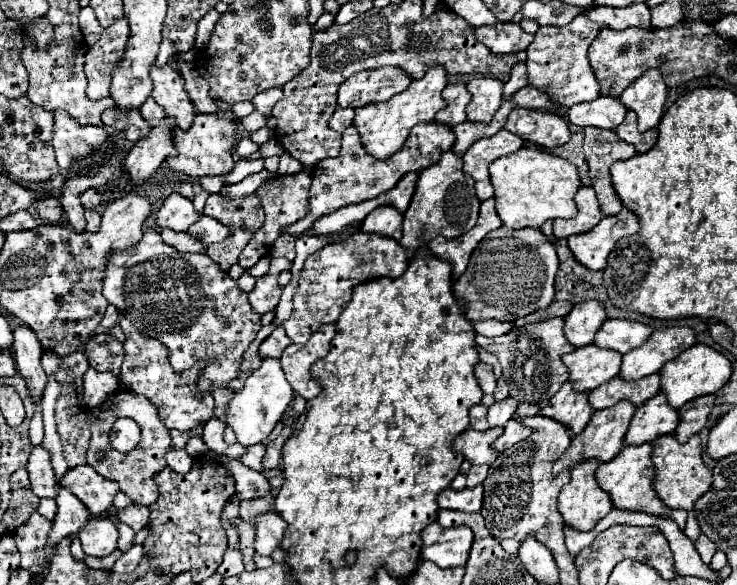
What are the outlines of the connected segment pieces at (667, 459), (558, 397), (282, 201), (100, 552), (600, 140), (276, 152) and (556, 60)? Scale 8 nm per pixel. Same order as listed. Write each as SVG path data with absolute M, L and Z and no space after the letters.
M674 434L658 438L652 448L652 462L656 468L654 490L668 508L684 508L690 512L694 510L696 500L704 496L712 486L712 472L702 460L702 446L698 436L692 436L686 444L678 444Z
M570 382L562 384L560 392L554 394L550 404L552 406L542 408L540 416L552 418L552 420L564 424L572 432L572 436L580 434L594 414L594 410L588 404L588 394L574 392Z
M298 172L298 174L292 174L292 176L274 176L272 180L268 180L266 184L262 184L256 190L256 196L260 198L260 204L262 204L262 210L266 214L266 220L264 220L264 226L248 242L246 252L240 254L238 264L244 270L252 268L262 256L270 254L270 246L274 244L274 238L278 238L282 234L282 228L286 228L286 224L294 224L294 222L302 220L302 216L306 216L306 212L310 208L308 206L310 184L312 184L312 176L306 174L306 172Z
M92 518L82 532L78 532L78 538L82 542L82 548L86 556L96 556L104 558L116 550L116 540L118 540L118 530L110 520L100 520Z
M588 126L584 128L584 154L590 166L592 188L596 190L596 198L600 202L600 210L604 216L614 216L622 210L620 198L616 196L610 180L610 164L616 160L628 160L636 154L636 150L618 140L614 130L602 130Z
M272 140L272 142L268 142L268 144L264 144L264 146L260 148L260 156L262 156L262 158L282 156L282 154L284 154L284 148L278 146L278 140Z
M632 4L626 8L594 6L588 12L576 16L566 26L560 26L560 28L544 26L544 28L540 28L534 36L534 42L526 50L526 54L528 54L526 68L528 68L530 86L544 90L546 94L550 94L550 98L556 104L562 104L566 108L598 98L600 86L598 86L598 80L596 80L596 76L588 64L588 48L602 28L624 30L630 26L650 28L650 8L646 4Z

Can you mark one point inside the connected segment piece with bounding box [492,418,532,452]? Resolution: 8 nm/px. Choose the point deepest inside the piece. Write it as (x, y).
(513, 431)

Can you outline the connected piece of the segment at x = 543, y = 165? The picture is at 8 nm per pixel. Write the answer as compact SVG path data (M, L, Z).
M522 146L514 154L494 160L490 164L490 182L494 186L496 212L508 228L540 228L546 220L572 218L578 212L574 202L574 194L580 188L576 168L540 148Z

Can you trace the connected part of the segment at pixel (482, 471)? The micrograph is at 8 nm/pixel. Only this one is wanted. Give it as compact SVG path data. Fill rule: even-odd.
M472 466L470 472L468 472L468 486L478 486L484 482L486 478L486 472L488 472L488 466Z

